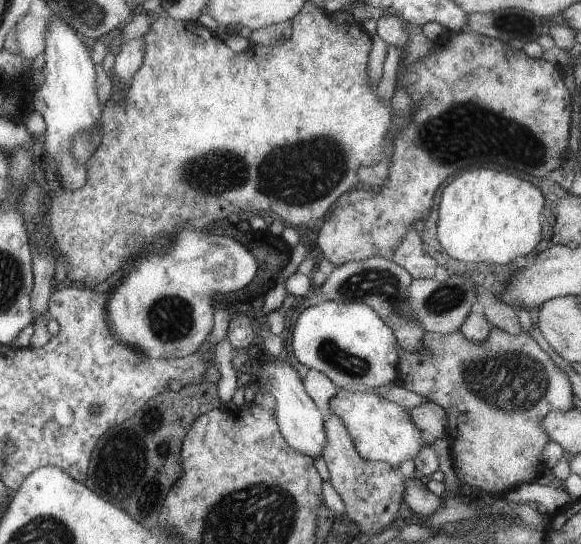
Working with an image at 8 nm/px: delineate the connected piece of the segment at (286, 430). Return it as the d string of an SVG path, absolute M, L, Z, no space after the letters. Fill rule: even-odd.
M263 358L261 370L259 370L259 384L265 392L267 401L273 406L277 426L289 446L312 459L314 456L320 456L327 438L324 418L317 410L313 400L307 396L296 369L290 364L277 360L277 358Z

